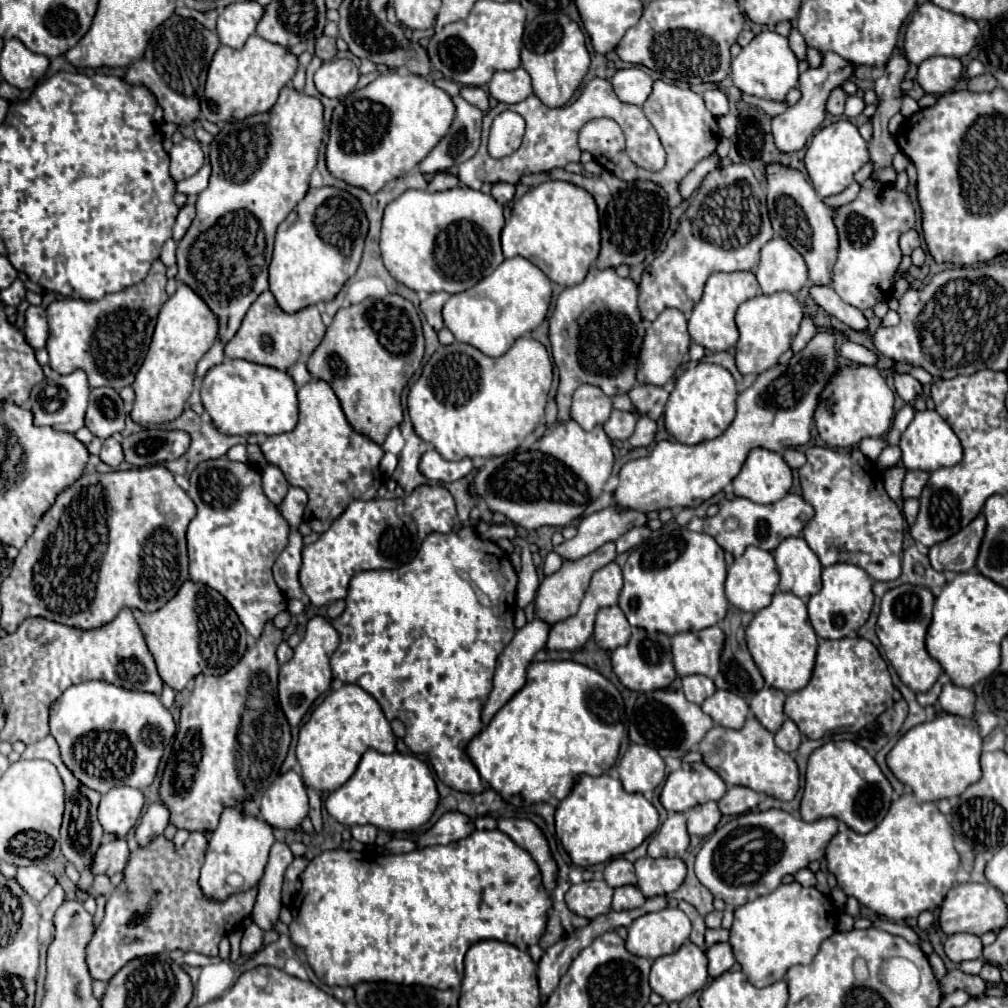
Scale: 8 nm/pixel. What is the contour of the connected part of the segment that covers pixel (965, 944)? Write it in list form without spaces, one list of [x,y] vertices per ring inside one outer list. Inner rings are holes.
[[[956,933],[946,939],[944,951],[950,961],[962,963],[966,959],[980,959],[982,957],[982,943],[980,943],[978,935]]]

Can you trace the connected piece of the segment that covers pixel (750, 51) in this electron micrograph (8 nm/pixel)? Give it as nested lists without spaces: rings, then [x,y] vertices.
[[[776,31],[758,33],[732,61],[732,81],[740,91],[748,95],[782,101],[792,87],[798,87],[798,57],[792,53],[788,37],[778,35]]]

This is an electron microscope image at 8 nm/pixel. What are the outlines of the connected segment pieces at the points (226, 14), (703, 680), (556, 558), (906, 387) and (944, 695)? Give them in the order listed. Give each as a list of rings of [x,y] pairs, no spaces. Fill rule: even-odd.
[[[258,1],[232,3],[218,15],[218,39],[222,45],[242,49],[246,39],[256,33],[256,25],[264,15],[264,5]]]
[[[686,675],[682,677],[682,691],[688,701],[700,705],[706,697],[714,693],[714,681],[704,675]]]
[[[550,551],[548,557],[546,557],[546,561],[544,561],[544,573],[546,573],[546,575],[552,575],[554,571],[560,569],[562,561],[564,561],[564,559],[562,559],[556,551]]]
[[[894,373],[894,387],[896,387],[896,393],[906,403],[912,403],[914,399],[918,399],[922,395],[922,385],[914,377],[910,377],[910,375],[898,375],[898,373]]]
[[[950,681],[942,687],[942,693],[938,697],[942,711],[952,713],[952,715],[962,715],[962,717],[974,715],[974,701],[976,701],[976,695],[972,689],[956,687]]]

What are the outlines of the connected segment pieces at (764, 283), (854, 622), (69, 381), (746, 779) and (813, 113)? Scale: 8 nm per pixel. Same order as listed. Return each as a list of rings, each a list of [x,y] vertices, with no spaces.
[[[776,235],[762,247],[756,279],[764,295],[778,291],[798,293],[808,281],[808,269],[802,255]]]
[[[836,563],[822,571],[822,589],[808,599],[810,623],[816,635],[822,639],[852,637],[868,621],[872,603],[874,595],[870,575],[852,563]]]
[[[80,369],[70,373],[70,375],[56,375],[54,373],[52,377],[46,377],[30,393],[30,411],[34,415],[34,425],[36,427],[46,425],[46,427],[52,427],[56,431],[76,433],[84,425],[88,395],[90,395],[90,387],[86,381],[86,373]]]
[[[748,715],[742,729],[726,729],[726,727],[712,727],[706,737],[700,741],[698,751],[702,761],[716,771],[726,785],[742,785],[754,789],[758,793],[766,793],[780,801],[792,801],[798,791],[798,765],[792,755],[780,751],[774,745],[774,735],[766,731],[754,715]]]
[[[828,51],[824,57],[822,57],[822,63],[820,67],[814,67],[814,69],[808,69],[806,73],[800,75],[800,91],[802,91],[802,99],[786,109],[784,113],[772,117],[772,135],[774,135],[774,141],[776,141],[776,147],[780,151],[786,151],[786,153],[794,153],[798,149],[802,149],[808,141],[808,137],[814,133],[814,129],[818,129],[824,121],[824,111],[826,111],[826,101],[832,93],[832,89],[840,87],[842,83],[846,83],[856,71],[856,65],[842,59],[840,55]]]

